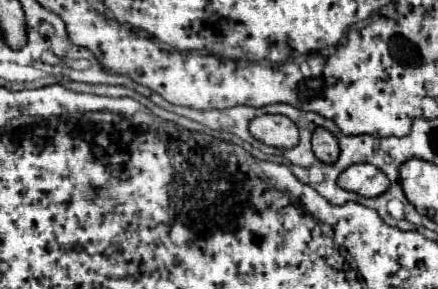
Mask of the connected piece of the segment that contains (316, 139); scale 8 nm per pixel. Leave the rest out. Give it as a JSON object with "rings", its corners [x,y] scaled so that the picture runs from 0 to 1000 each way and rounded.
{"rings":[[[724,443],[715,450],[715,526],[719,540],[742,561],[742,567],[760,567],[774,547],[774,505],[769,505],[769,478],[742,450],[742,443]]]}

